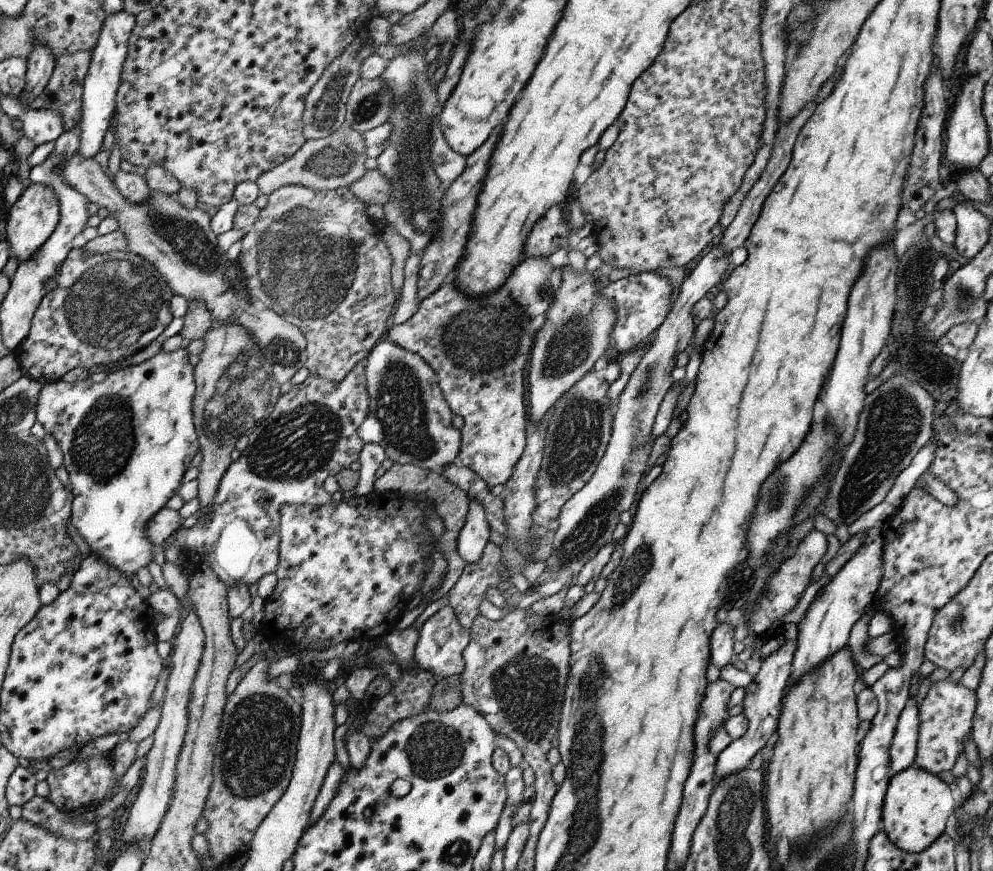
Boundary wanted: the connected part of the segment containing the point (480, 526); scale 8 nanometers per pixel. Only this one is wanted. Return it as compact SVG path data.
M469 502L470 510L462 531L458 536L458 554L467 563L478 562L489 542L489 528L484 508L480 502Z

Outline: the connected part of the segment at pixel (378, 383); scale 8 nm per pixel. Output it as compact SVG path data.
M389 339L379 342L365 362L369 417L362 422L360 436L365 444L380 446L394 463L422 469L449 466L461 454L461 430L452 425L453 411L440 390L439 376L412 351Z

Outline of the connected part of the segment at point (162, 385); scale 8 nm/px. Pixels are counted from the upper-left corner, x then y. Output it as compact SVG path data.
M184 346L174 350L174 352L161 351L152 356L150 360L144 360L142 364L136 366L130 365L126 368L116 370L116 372L108 372L106 378L102 382L93 382L90 379L78 380L73 384L64 382L64 380L44 384L36 404L36 421L44 426L47 434L52 434L54 440L58 442L63 455L63 465L66 467L72 481L72 491L74 492L73 518L72 525L78 530L78 533L84 541L90 546L92 553L98 558L106 560L110 566L118 568L122 574L126 574L128 578L138 574L140 568L148 566L154 560L155 547L154 542L149 538L149 524L162 509L166 507L166 502L176 495L178 486L182 484L182 476L188 470L192 458L198 452L198 436L194 430L194 422L192 422L192 400L194 392L197 392L197 386L194 386L194 368L188 362L188 352Z

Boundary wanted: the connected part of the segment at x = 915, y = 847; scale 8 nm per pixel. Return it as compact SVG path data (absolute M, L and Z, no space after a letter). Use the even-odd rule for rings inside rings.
M917 766L898 772L890 780L884 798L881 821L887 838L906 853L920 853L932 846L946 832L949 820L954 816L956 802L949 785Z

